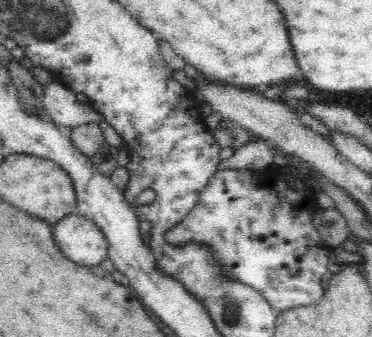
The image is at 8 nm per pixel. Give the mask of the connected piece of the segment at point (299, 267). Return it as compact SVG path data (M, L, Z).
M275 167L265 169L264 172L272 174L273 181L269 182L267 177L255 170L218 169L200 191L197 205L179 223L165 231L165 239L169 245L175 247L186 247L187 242L199 242L207 246L229 278L258 291L276 313L319 303L325 293L321 283L323 275L328 271L327 264L330 263L330 246L314 227L313 221L320 209L315 200L317 191L295 190L293 186L289 186L289 182L277 176Z

